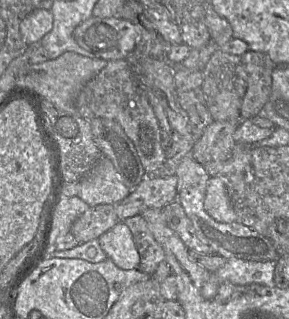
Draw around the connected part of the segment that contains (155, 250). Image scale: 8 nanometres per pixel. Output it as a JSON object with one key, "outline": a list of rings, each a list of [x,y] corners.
{"outline":[[[141,215],[127,218],[123,222],[131,231],[140,256],[140,263],[137,270],[152,275],[157,270],[158,265],[165,260],[165,253],[162,246],[155,240]]]}

